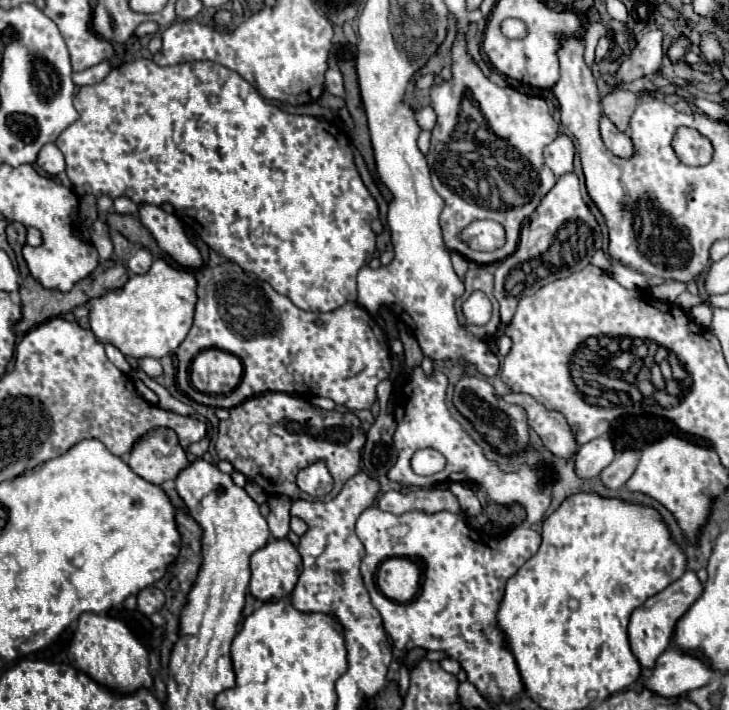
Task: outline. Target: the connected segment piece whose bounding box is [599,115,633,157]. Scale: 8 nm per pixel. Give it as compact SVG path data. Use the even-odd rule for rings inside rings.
M601 115L601 139L605 141L607 149L613 151L617 157L631 157L633 155L633 141L621 133L611 121L609 117Z

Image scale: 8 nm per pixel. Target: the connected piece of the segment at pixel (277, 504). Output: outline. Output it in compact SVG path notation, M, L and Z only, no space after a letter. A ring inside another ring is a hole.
M269 497L269 515L267 515L267 523L271 529L271 535L275 539L283 539L289 533L289 505L291 499L289 497Z

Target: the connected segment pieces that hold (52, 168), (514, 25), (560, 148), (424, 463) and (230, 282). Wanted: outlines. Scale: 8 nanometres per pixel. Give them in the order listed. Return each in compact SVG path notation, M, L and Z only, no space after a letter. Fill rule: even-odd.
M49 143L49 145L43 145L41 147L41 153L37 157L37 165L43 171L47 171L49 175L59 175L61 171L65 171L65 157L57 149L55 143Z
M507 19L507 21L503 23L501 31L503 31L507 37L515 39L515 37L523 37L523 35L525 35L525 25L523 25L521 21L517 21L517 19Z
M559 133L557 139L545 147L545 163L551 167L555 177L573 171L573 157L575 157L575 147L571 137L567 137L565 133Z
M421 449L411 459L411 467L415 473L435 473L435 469L443 469L446 466L446 459L435 449Z
M227 265L203 269L197 297L193 327L175 355L179 389L201 405L231 409L259 393L281 391L305 399L329 397L337 405L345 405L353 411L371 409L377 399L375 387L389 377L389 347L383 347L377 339L377 323L359 303L347 301L339 309L323 313L323 325L317 327L317 313L299 309L289 297L277 293L255 273L233 271L227 269ZM211 347L229 351L243 361L243 379L227 397L199 393L189 383L191 359Z

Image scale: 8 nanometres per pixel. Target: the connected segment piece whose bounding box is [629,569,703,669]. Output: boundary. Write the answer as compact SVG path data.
M687 569L681 579L677 579L667 589L653 595L639 609L633 611L631 621L629 621L629 643L631 643L631 651L637 657L637 661L641 663L641 667L653 669L657 657L673 643L673 633L675 633L677 621L687 613L687 609L695 603L695 599L701 595L701 591L703 591L703 585L699 583L695 571Z

